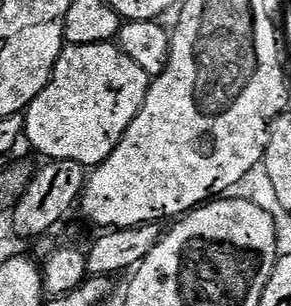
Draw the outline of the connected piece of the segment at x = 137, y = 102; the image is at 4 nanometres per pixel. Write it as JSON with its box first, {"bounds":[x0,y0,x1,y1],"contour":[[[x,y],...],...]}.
{"bounds":[23,42,150,168],"contour":[[[113,42],[66,45],[55,64],[51,80],[23,111],[24,141],[29,141],[42,154],[42,159],[75,160],[86,168],[98,166],[103,160],[107,160],[107,156],[111,156],[111,152],[127,132],[131,120],[135,120],[149,91],[150,81],[147,72],[143,72],[143,68],[139,68],[139,64],[135,64],[135,60],[131,60],[131,56],[127,56]]]}

